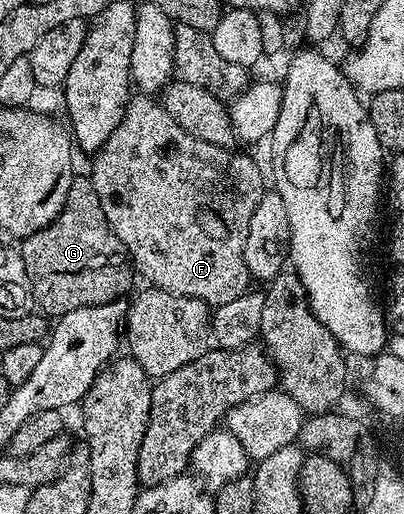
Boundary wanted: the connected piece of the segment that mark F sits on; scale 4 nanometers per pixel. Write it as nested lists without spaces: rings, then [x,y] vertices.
[[[138,93],[131,98],[130,102],[126,104],[126,112],[124,117],[120,121],[120,125],[116,125],[116,129],[112,129],[112,137],[108,137],[108,141],[104,141],[104,145],[97,153],[93,156],[94,168],[88,171],[88,177],[94,183],[96,189],[96,197],[100,197],[100,209],[104,209],[104,217],[108,217],[108,225],[116,233],[116,237],[120,237],[120,241],[126,246],[126,252],[130,255],[130,261],[134,265],[135,272],[139,276],[142,275],[147,279],[151,288],[159,291],[167,291],[173,295],[179,295],[180,297],[192,297],[193,299],[199,299],[204,301],[206,306],[215,309],[222,305],[227,305],[228,301],[233,301],[236,298],[251,290],[252,287],[252,276],[248,265],[244,261],[244,241],[248,241],[248,225],[252,221],[252,213],[256,213],[256,205],[260,205],[260,197],[264,194],[264,186],[262,187],[262,171],[258,168],[258,163],[250,155],[241,155],[238,149],[231,149],[228,147],[221,147],[220,145],[208,145],[208,141],[200,141],[194,139],[189,133],[180,127],[176,121],[176,117],[172,117],[172,113],[168,113],[165,102],[159,101],[157,98],[151,97],[149,94]]]

